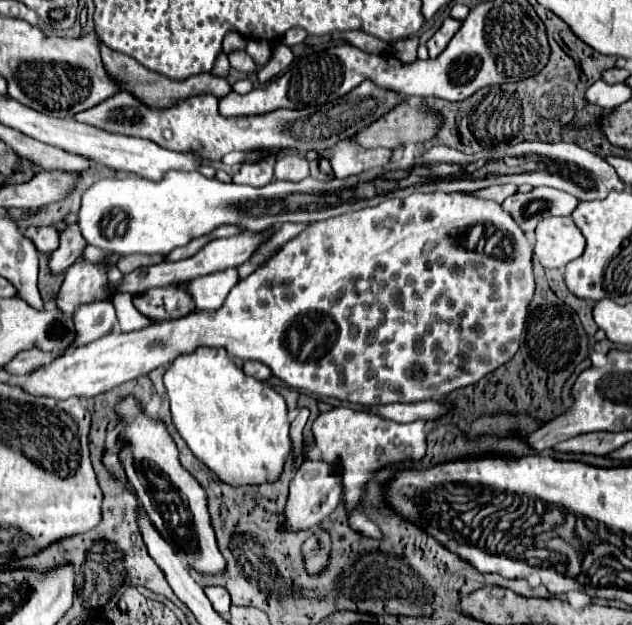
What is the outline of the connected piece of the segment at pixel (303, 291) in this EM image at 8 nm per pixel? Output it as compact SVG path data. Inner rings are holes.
M413 193L405 199L387 199L375 207L365 207L359 211L347 211L337 217L329 217L325 221L309 223L305 231L301 231L297 237L287 241L277 255L269 257L261 267L257 267L249 277L241 279L225 299L225 303L215 309L215 311L193 311L181 319L169 321L169 323L157 323L143 327L139 331L129 331L129 333L117 333L111 331L109 335L85 345L67 351L63 357L53 361L49 367L43 367L41 371L35 371L33 375L27 375L23 381L23 389L31 391L33 395L49 395L55 399L69 399L69 397L95 397L99 393L107 393L113 387L137 379L141 375L149 375L157 367L167 367L177 359L179 355L189 355L197 347L223 347L229 357L239 357L243 361L253 359L261 361L271 369L271 373L285 381L293 389L301 389L307 393L315 395L325 395L325 397L335 397L339 401L349 401L349 403L359 403L359 405L385 405L385 403L415 403L415 401L437 401L443 399L447 393L467 387L471 383L477 383L481 377L487 373L495 371L497 367L505 365L511 361L511 357L517 353L525 325L527 325L527 315L529 315L529 303L535 293L535 279L533 279L533 245L527 241L525 233L519 229L511 213L507 213L499 203L489 201L489 199L479 199L471 193ZM475 225L493 225L495 229L503 229L511 235L513 243L513 253L505 259L497 259L491 255L485 255L481 247L467 247L469 231Z

